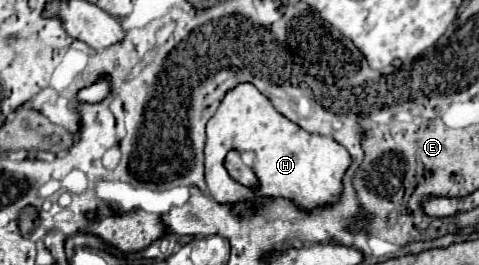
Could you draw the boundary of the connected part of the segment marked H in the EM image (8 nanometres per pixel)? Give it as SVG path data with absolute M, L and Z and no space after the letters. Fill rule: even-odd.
M238 83L224 95L218 111L206 125L206 133L206 185L210 189L210 197L214 201L232 203L234 215L252 213L256 201L268 197L288 199L306 211L328 207L340 197L342 177L352 163L346 147L330 137L308 133L296 123L288 121L252 83ZM230 149L256 151L254 173L260 179L260 189L256 193L232 181L224 169L224 157Z

